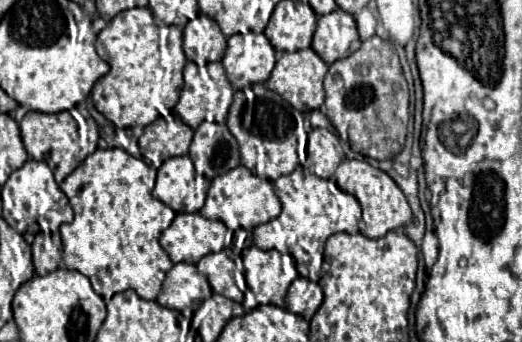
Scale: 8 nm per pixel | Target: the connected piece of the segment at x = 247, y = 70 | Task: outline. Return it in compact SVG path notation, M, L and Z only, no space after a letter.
M247 32L247 34L233 34L227 40L227 50L225 56L221 60L221 64L225 66L225 74L231 80L233 88L247 88L255 82L265 82L275 66L275 50L271 46L271 42L265 38L265 34L255 34L255 32Z

